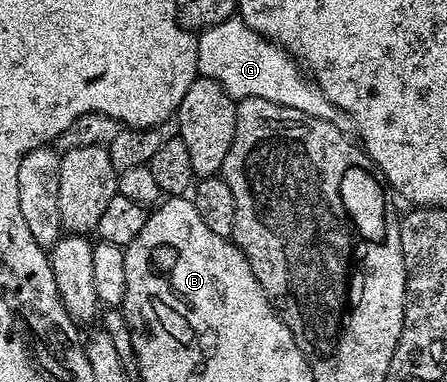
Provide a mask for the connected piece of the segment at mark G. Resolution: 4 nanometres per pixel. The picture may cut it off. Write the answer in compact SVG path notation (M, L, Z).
M234 17L214 27L208 27L206 31L200 32L196 38L196 70L204 78L214 79L234 101L240 101L247 97L259 97L263 101L271 101L279 105L287 105L291 109L299 109L299 113L307 113L311 117L326 119L329 123L340 124L342 122L341 112L337 110L334 103L327 101L327 97L319 90L312 78L303 73L297 60L288 51L278 47L276 43L252 31L240 17Z

